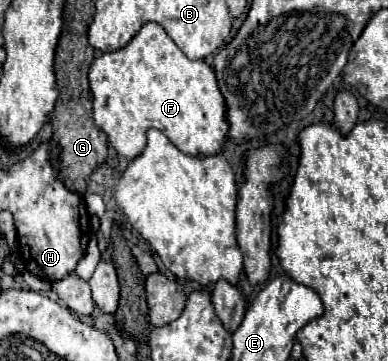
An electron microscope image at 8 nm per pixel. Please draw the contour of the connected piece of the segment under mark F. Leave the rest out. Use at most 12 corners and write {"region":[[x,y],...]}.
{"region":[[157,23],[89,69],[93,119],[129,161],[159,129],[193,157],[229,131],[213,69]]}

